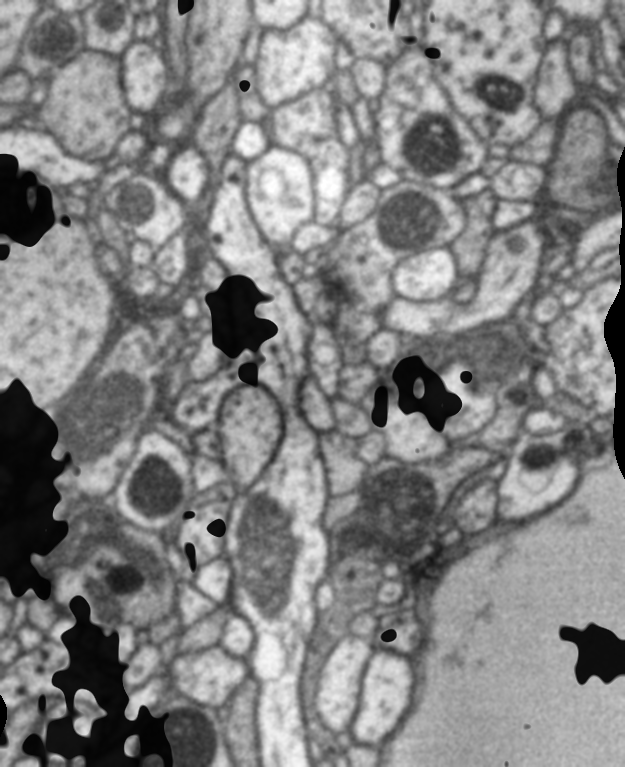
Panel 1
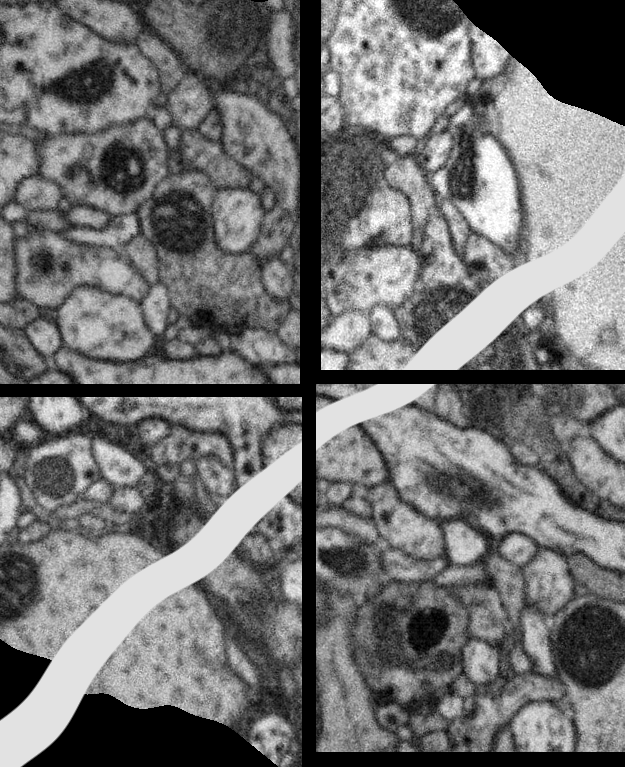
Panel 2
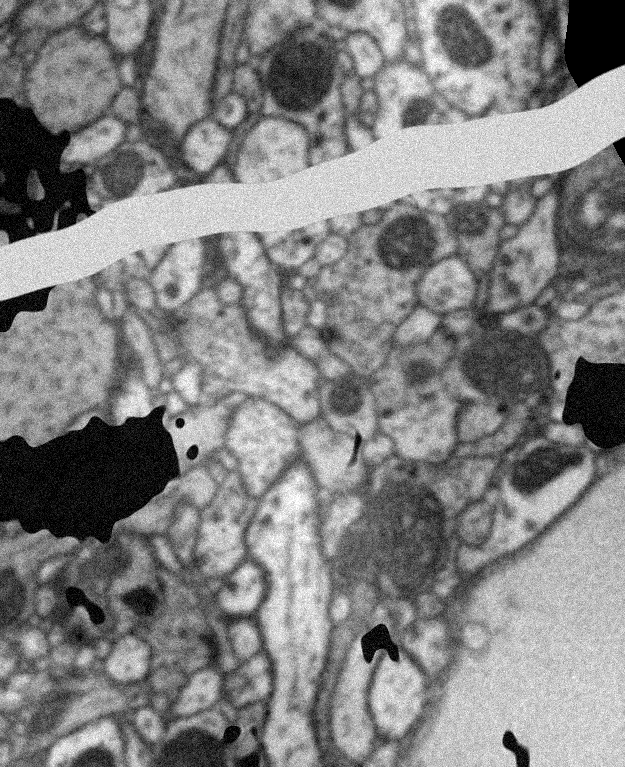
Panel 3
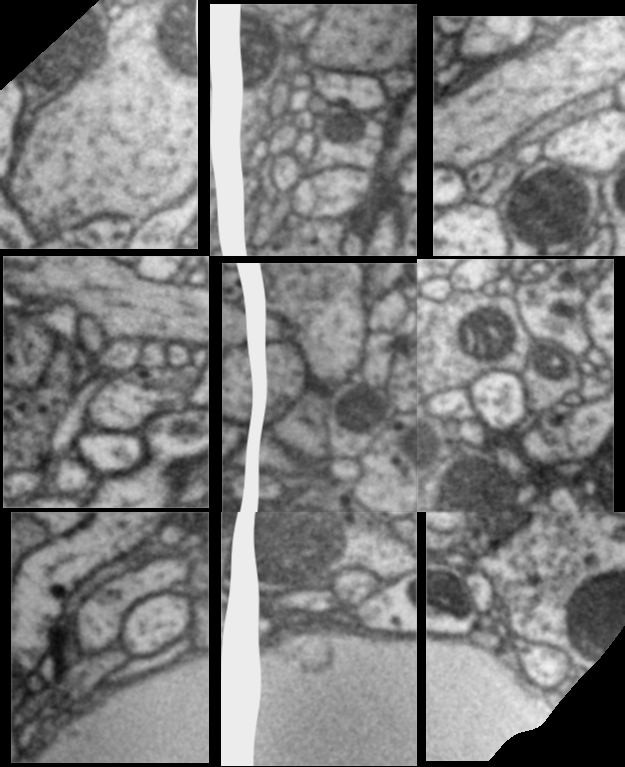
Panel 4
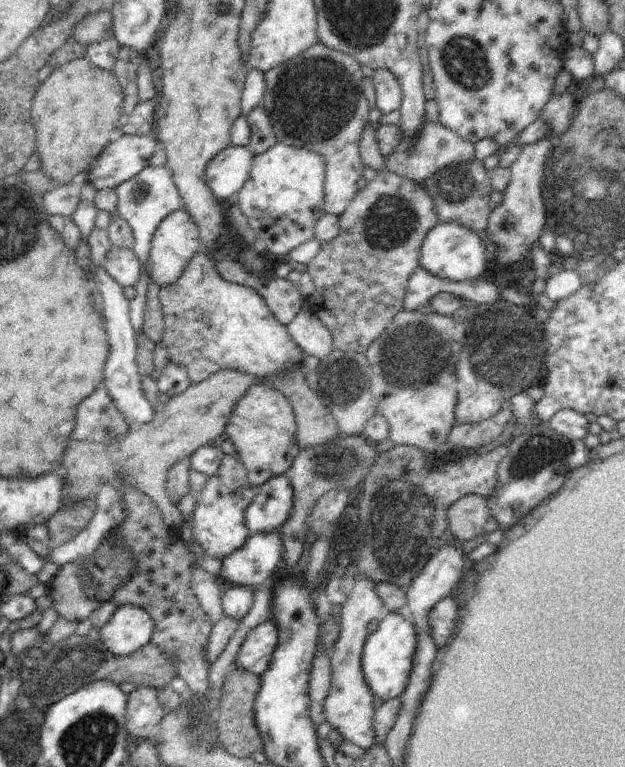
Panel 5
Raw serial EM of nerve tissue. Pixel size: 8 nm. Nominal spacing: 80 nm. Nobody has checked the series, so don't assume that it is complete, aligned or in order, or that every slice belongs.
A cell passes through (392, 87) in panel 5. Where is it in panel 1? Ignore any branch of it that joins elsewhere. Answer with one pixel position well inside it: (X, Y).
(369, 75)

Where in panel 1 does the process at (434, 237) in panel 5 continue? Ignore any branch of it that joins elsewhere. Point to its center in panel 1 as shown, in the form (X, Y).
(429, 275)

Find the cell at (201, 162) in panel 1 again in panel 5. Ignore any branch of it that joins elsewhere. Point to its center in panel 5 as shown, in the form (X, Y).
(226, 175)

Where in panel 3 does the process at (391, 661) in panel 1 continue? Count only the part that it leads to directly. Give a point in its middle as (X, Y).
(398, 697)

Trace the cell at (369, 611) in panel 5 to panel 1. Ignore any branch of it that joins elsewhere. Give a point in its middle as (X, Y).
(338, 695)

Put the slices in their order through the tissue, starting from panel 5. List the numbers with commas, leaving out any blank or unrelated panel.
5, 4, 3, 2, 1

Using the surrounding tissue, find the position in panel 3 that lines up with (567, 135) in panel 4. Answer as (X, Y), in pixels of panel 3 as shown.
(254, 20)

